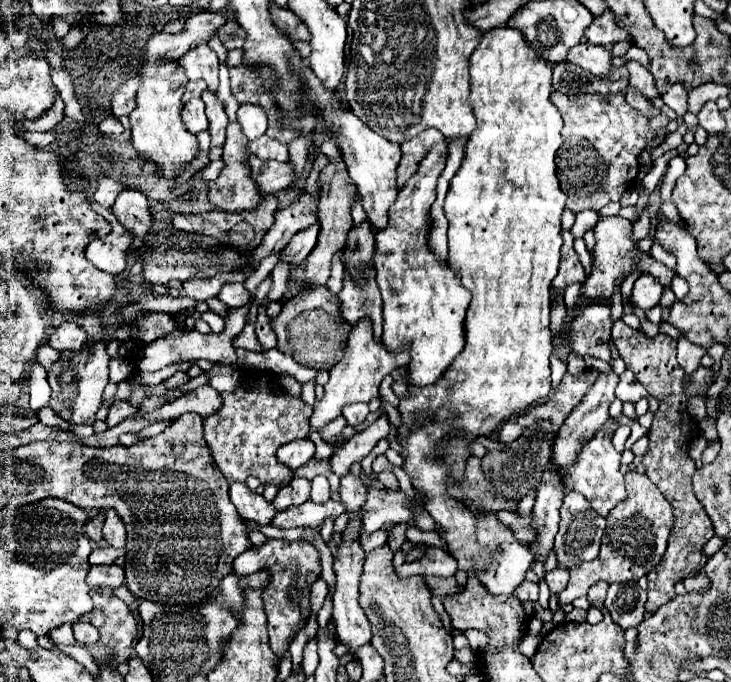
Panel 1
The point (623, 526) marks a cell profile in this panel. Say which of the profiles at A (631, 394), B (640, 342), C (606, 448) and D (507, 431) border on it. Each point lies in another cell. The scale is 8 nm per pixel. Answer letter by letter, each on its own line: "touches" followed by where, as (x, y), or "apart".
A: apart
B: touches (672, 515)
C: touches (623, 499)
D: apart

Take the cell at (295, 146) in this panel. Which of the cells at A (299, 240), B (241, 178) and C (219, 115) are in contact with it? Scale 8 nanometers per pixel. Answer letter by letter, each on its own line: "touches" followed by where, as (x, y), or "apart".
A: apart
B: apart
C: apart

